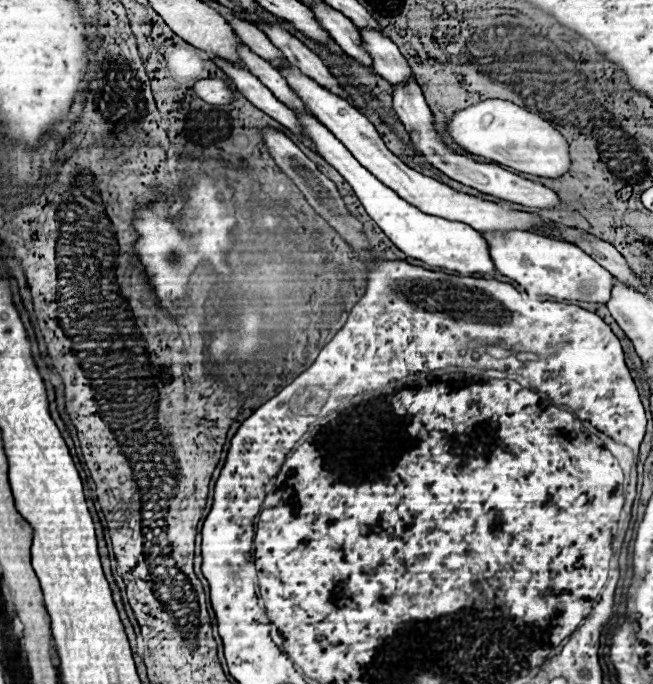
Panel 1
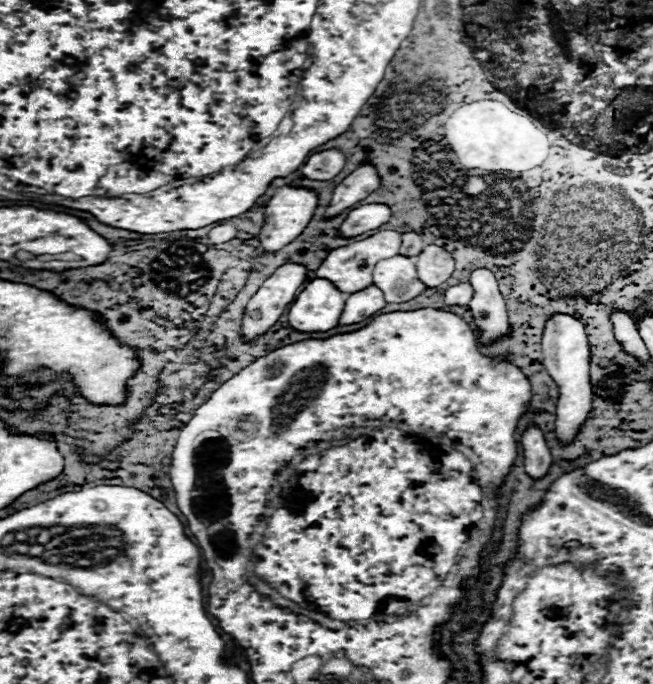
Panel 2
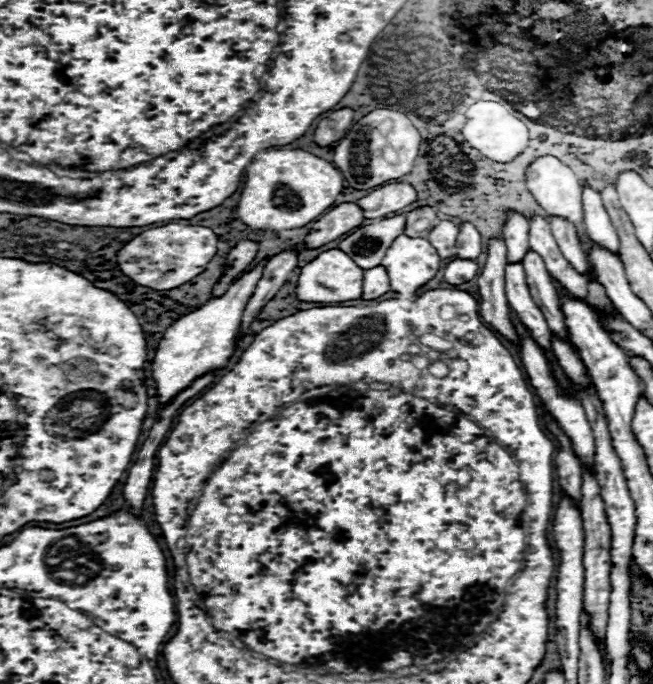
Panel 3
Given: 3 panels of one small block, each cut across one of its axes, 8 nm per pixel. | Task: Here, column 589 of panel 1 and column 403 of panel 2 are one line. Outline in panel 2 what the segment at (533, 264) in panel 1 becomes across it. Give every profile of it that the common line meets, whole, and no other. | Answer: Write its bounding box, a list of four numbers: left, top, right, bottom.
[374,254,426,302]

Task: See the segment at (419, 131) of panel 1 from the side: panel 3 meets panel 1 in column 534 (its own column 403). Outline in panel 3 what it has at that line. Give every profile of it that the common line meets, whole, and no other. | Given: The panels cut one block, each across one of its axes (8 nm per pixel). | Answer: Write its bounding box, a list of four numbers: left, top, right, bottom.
[358,182,416,218]

